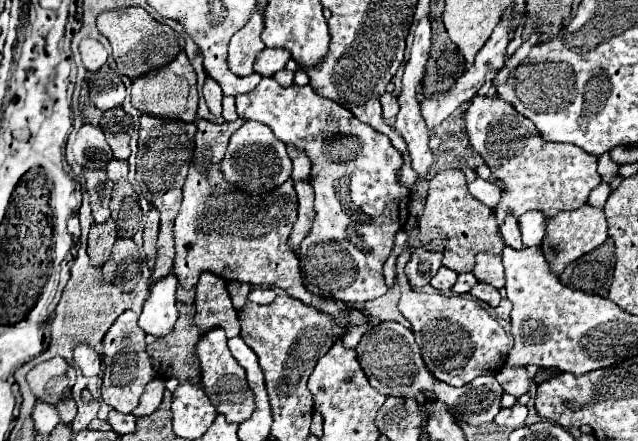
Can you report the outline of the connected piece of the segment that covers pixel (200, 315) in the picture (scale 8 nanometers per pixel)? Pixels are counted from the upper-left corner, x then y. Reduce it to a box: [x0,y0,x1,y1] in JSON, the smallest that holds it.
[194,272,240,338]

